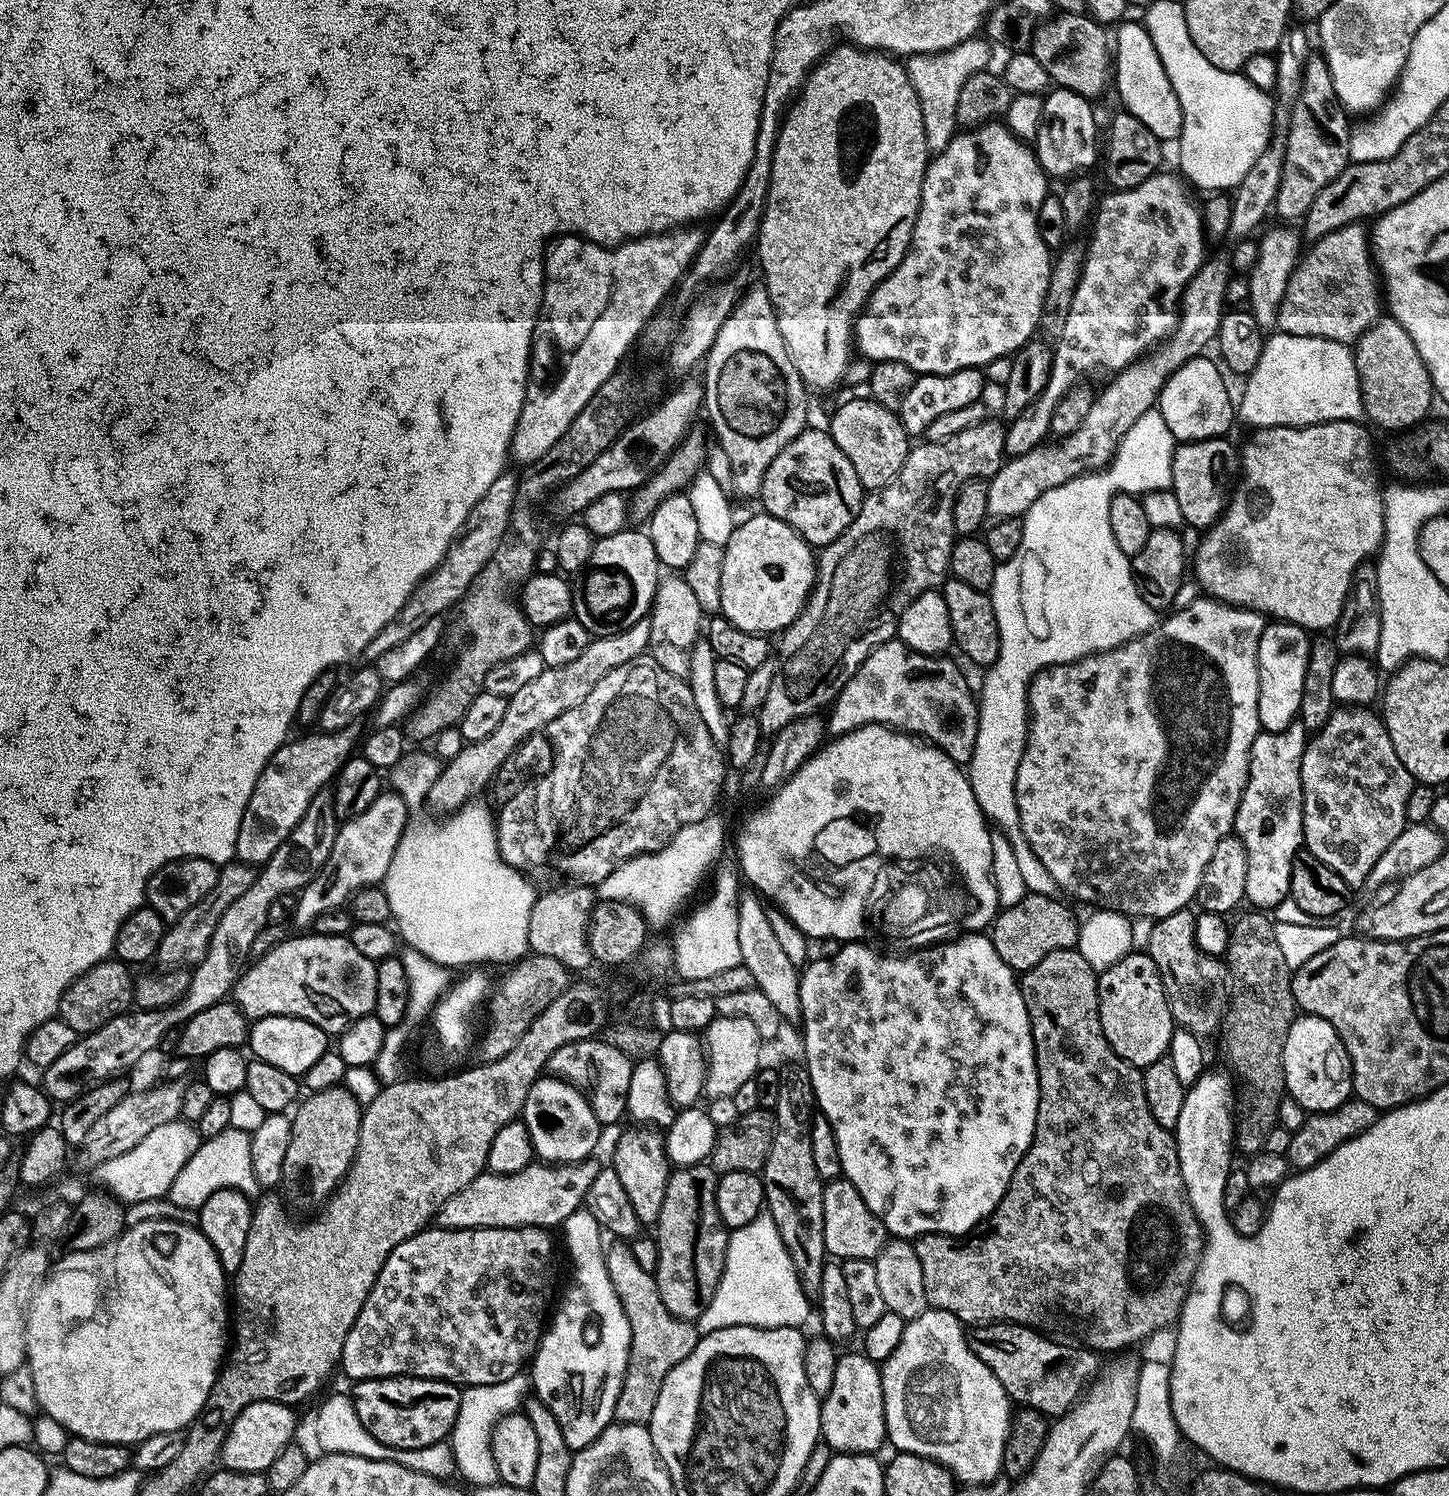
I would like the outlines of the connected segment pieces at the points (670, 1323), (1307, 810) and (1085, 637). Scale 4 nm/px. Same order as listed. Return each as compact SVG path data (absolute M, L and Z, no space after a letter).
M616 1244L620 1246L609 1245L605 1249L605 1260L607 1262L607 1273L610 1274L610 1280L614 1285L615 1293L619 1295L619 1300L623 1304L624 1312L631 1326L631 1350L628 1351L628 1370L624 1373L624 1385L620 1387L620 1397L616 1399L617 1421L621 1420L624 1426L630 1424L647 1425L649 1418L654 1414L654 1402L658 1402L658 1390L660 1384L665 1378L665 1374L674 1367L682 1358L692 1352L694 1346L699 1340L699 1333L692 1330L676 1330L678 1326L677 1319L671 1316L661 1318L659 1309L652 1310L644 1304L644 1297L647 1296L648 1290L642 1286L644 1273L636 1258L633 1247L628 1244Z
M1368 706L1333 707L1325 725L1307 741L1304 749L1304 757L1300 760L1300 777L1302 778L1302 786L1304 787L1303 847L1310 854L1314 854L1314 858L1318 858L1318 862L1326 862L1326 866L1330 866L1330 870L1342 874L1342 882L1346 882L1349 886L1357 886L1356 884L1363 885L1367 881L1370 870L1374 870L1374 862L1378 862L1378 858L1382 858L1382 854L1386 854L1386 846L1390 846L1390 842L1394 842L1394 838L1398 838L1398 834L1402 834L1402 830L1410 820L1410 817L1408 817L1408 799L1412 796L1414 781L1408 775L1407 770L1400 764L1398 754L1394 754L1394 746L1390 742L1390 734L1384 729L1383 719L1377 713L1375 716L1371 712L1372 710Z
M1158 410L1142 414L1121 438L1116 454L1107 467L1086 472L1064 485L1046 490L1030 506L1022 516L1024 529L1018 550L1010 559L996 565L990 595L998 622L1000 653L991 668L983 673L984 685L978 688L978 734L972 759L966 765L966 775L974 790L974 798L984 811L984 819L990 822L995 831L1006 834L1006 842L1010 842L1010 847L1014 849L1022 882L1026 882L1029 892L1034 894L1056 896L1058 889L1054 878L1050 878L1046 871L1046 866L1038 862L1038 854L1030 850L1026 834L1022 834L1016 801L1016 775L1024 745L1028 743L1028 687L1032 685L1033 676L1038 675L1043 668L1072 664L1096 652L1108 652L1156 627L1157 609L1150 607L1143 595L1140 597L1132 561L1126 554L1122 554L1122 550L1118 550L1118 542L1114 542L1114 530L1110 530L1110 502L1117 494L1148 492L1142 496L1142 503L1152 527L1183 529L1185 522L1178 498L1168 490L1172 487L1172 455L1176 453L1177 443L1170 434L1170 426L1166 426L1166 418L1162 418Z

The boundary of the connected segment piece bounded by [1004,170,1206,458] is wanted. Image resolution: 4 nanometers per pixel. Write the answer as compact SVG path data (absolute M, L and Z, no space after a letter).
M1161 170L1138 186L1109 191L1109 196L1099 201L1090 224L1092 237L1086 240L1084 269L1080 272L1080 281L1068 312L1062 317L1064 329L1060 332L1060 341L1054 344L1046 390L1007 425L1004 433L1005 457L1024 455L1045 443L1058 402L1083 381L1080 379L1087 372L1100 367L1109 368L1110 373L1116 374L1156 348L1175 331L1184 288L1206 259L1206 233L1201 209L1192 201L1188 193L1189 185L1179 175L1176 176Z

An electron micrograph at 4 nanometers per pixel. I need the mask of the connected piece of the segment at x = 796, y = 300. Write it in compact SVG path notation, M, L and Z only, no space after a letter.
M847 42L833 47L824 59L808 74L808 81L793 99L782 117L780 131L776 133L776 145L772 166L768 169L768 191L764 201L764 213L760 216L760 231L754 241L754 252L760 255L760 268L764 271L762 287L768 291L770 302L776 311L778 330L788 347L790 358L809 389L824 392L832 388L844 376L848 359L854 356L854 325L856 317L864 311L874 289L894 271L898 262L908 252L912 231L920 213L924 172L930 163L930 153L922 110L914 86L908 77L908 69L899 59L875 50L865 50Z

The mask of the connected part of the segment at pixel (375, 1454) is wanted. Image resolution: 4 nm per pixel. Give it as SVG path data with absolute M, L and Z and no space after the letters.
M332 1394L320 1406L314 1418L314 1438L320 1452L328 1455L330 1453L348 1453L356 1457L365 1457L367 1460L394 1461L422 1472L436 1479L448 1480L456 1471L456 1459L453 1456L452 1445L449 1441L440 1441L431 1444L430 1447L407 1451L405 1448L388 1447L378 1442L376 1438L362 1425L354 1410L351 1397L347 1394Z

